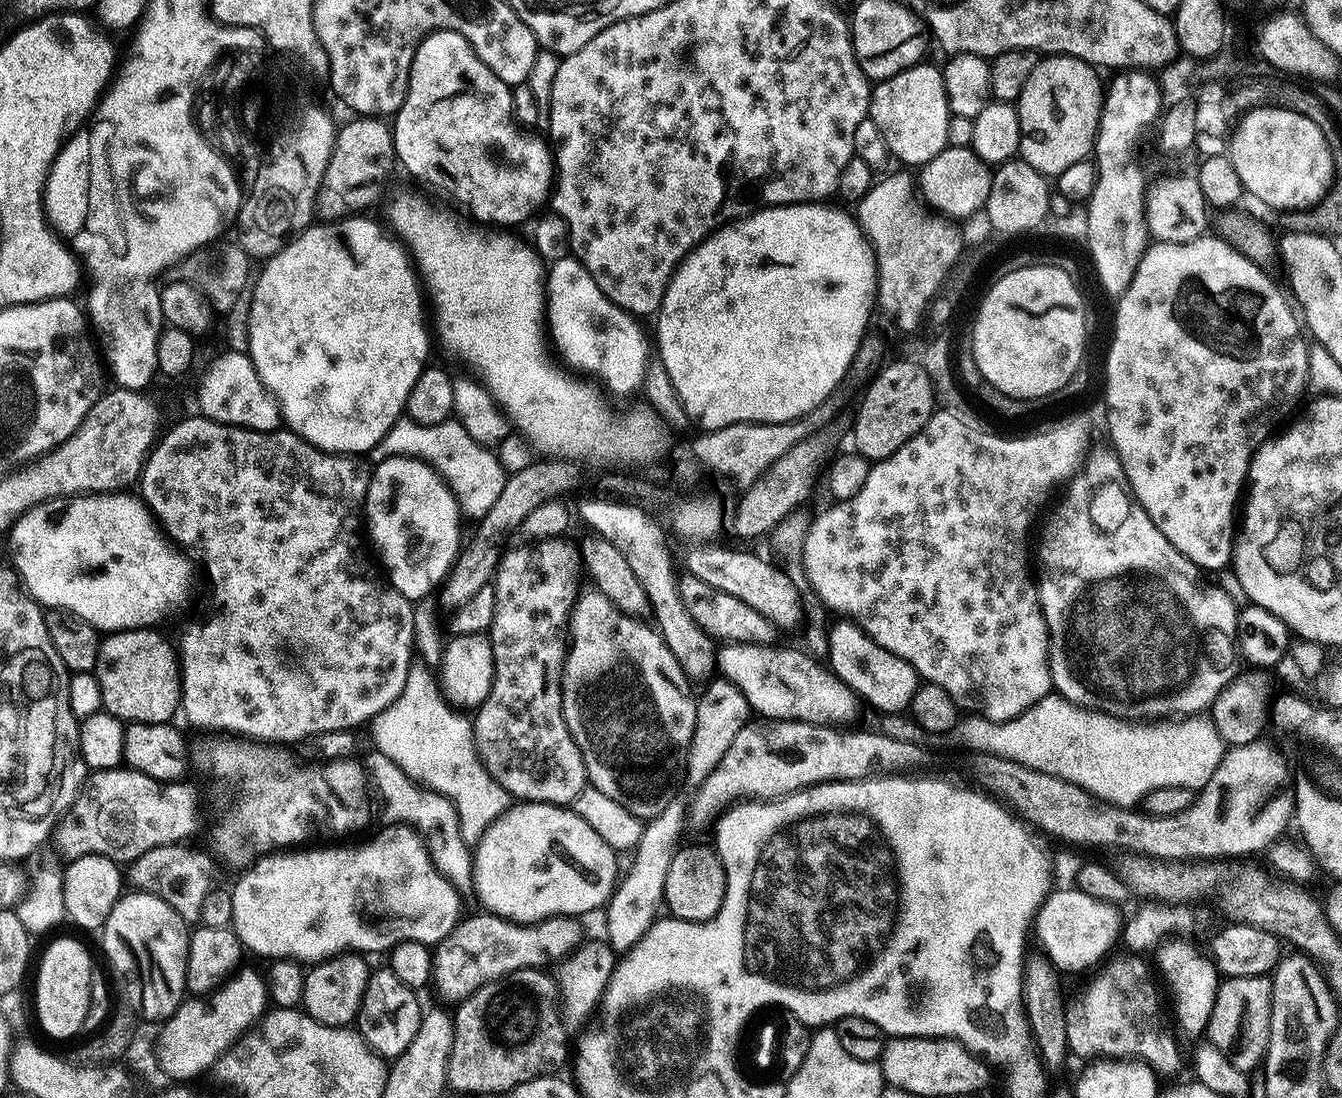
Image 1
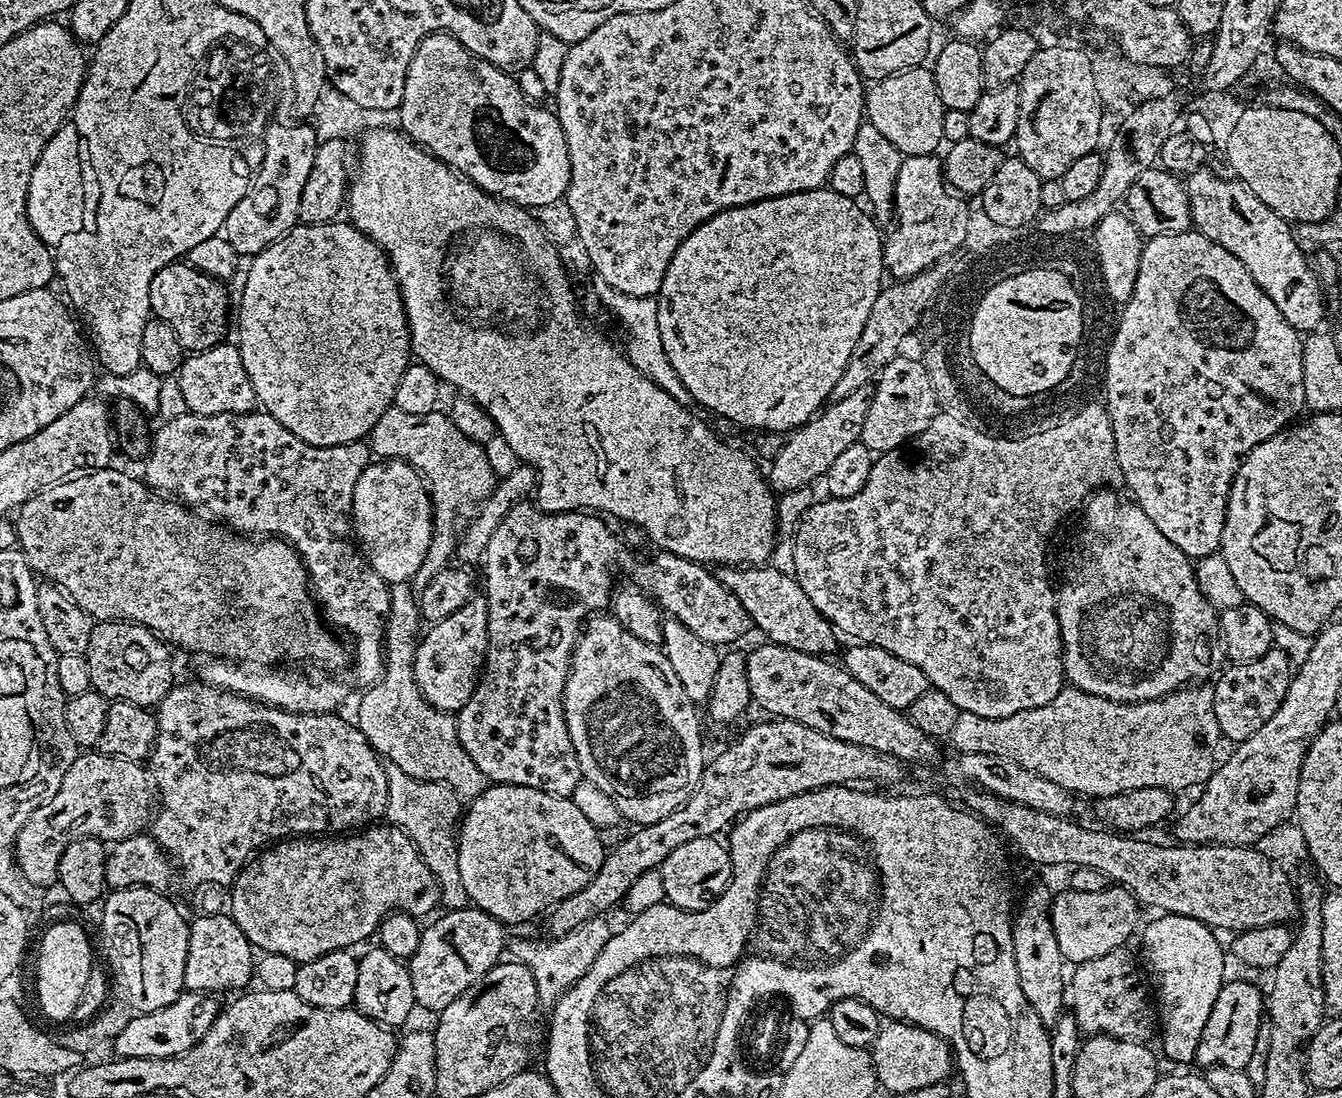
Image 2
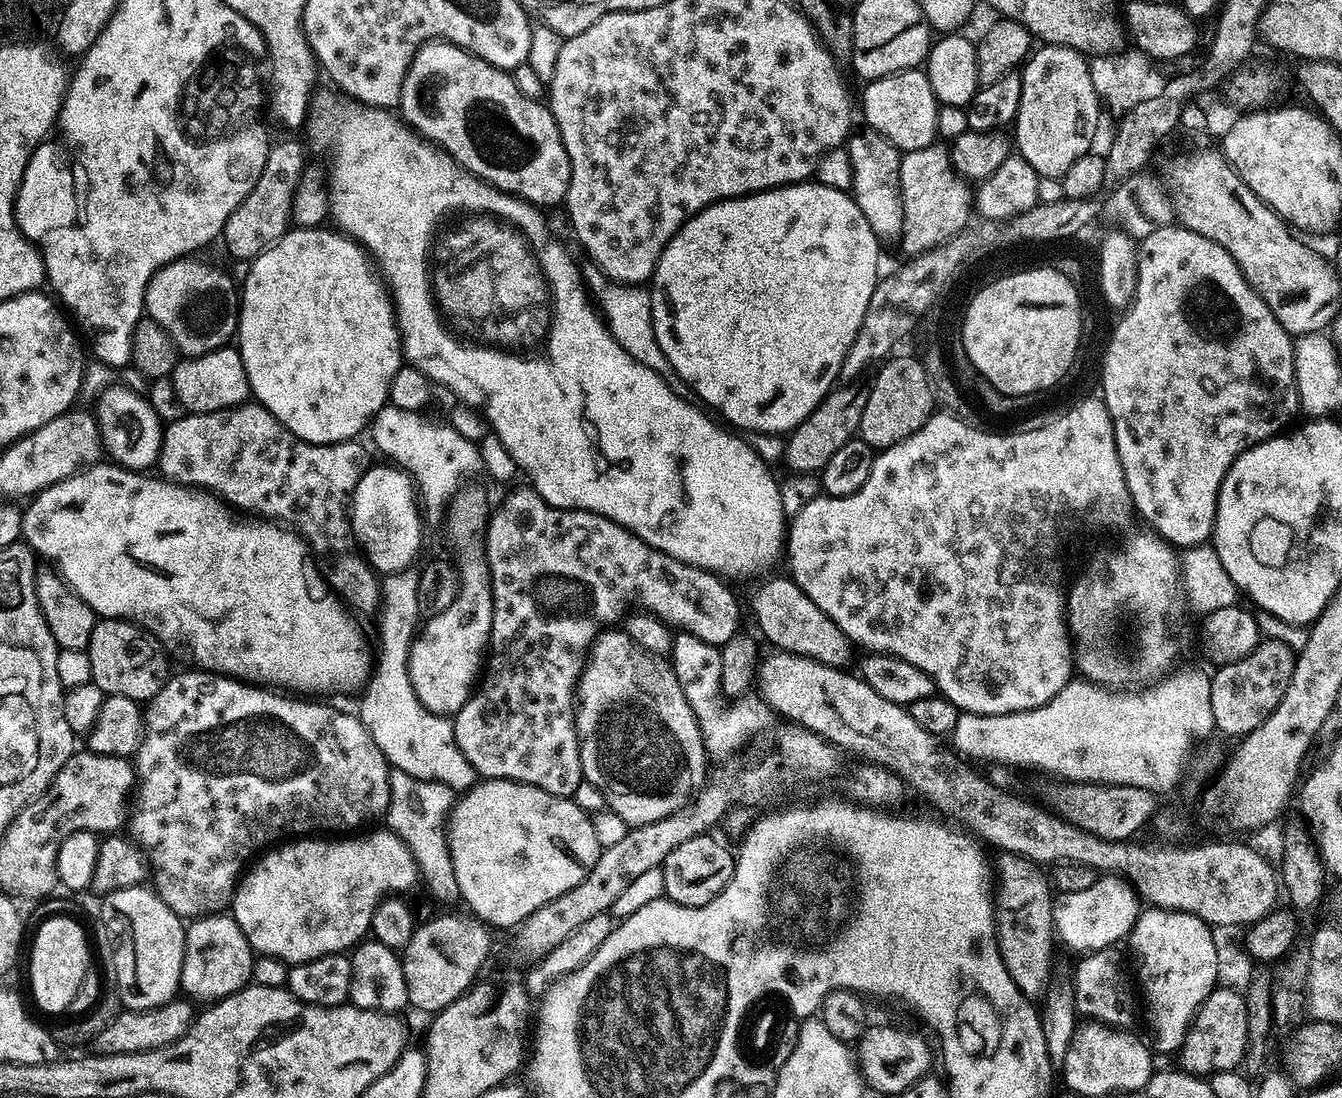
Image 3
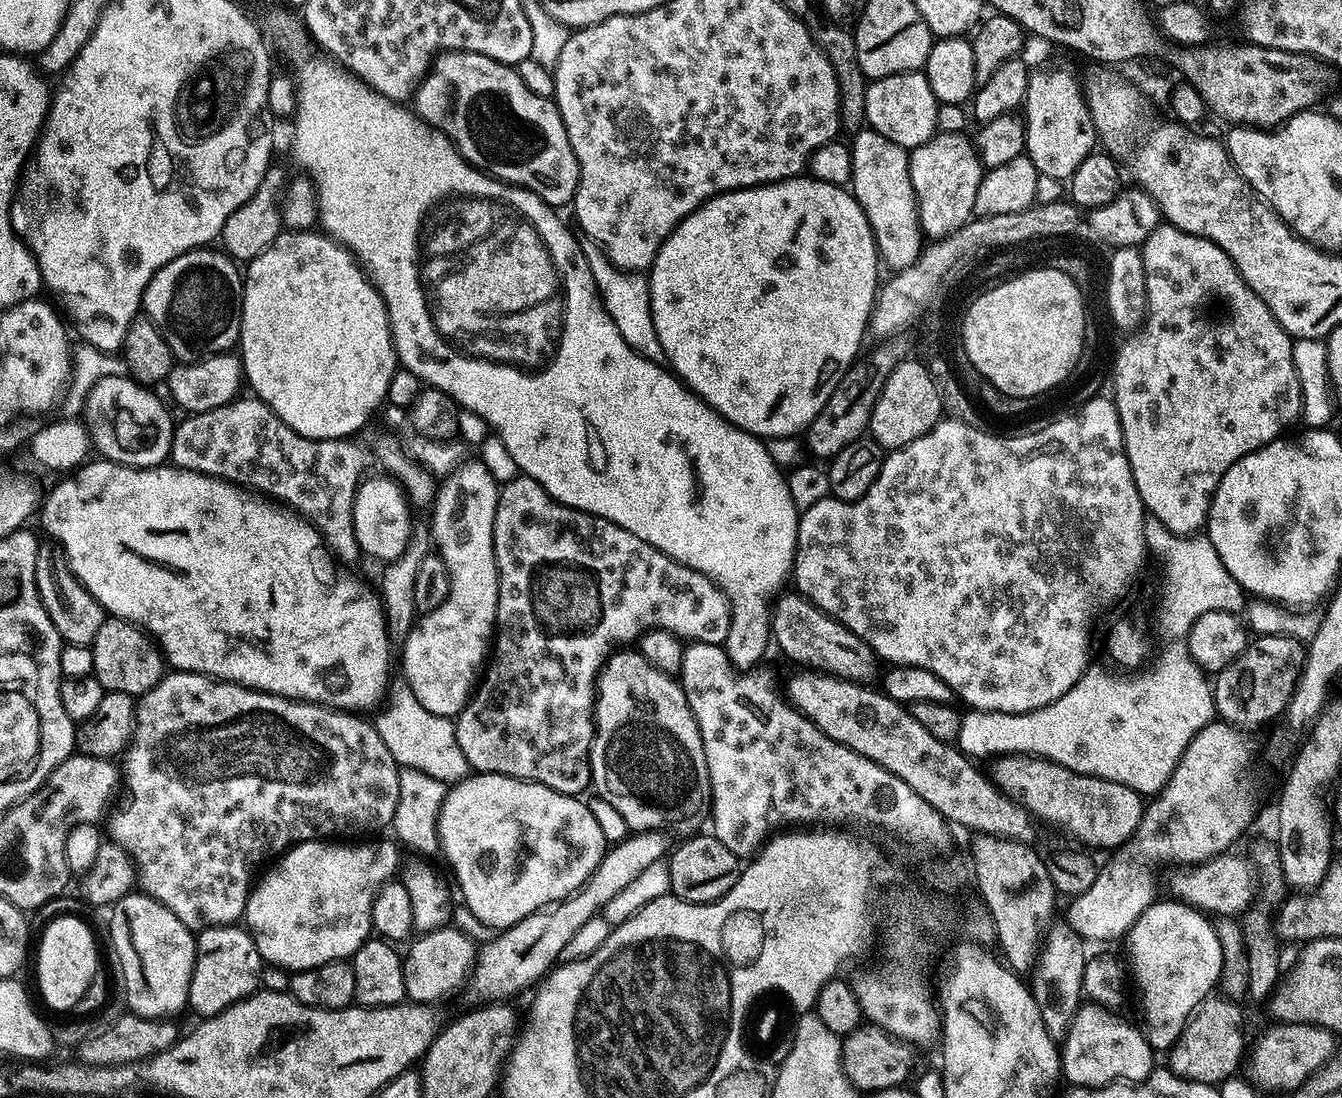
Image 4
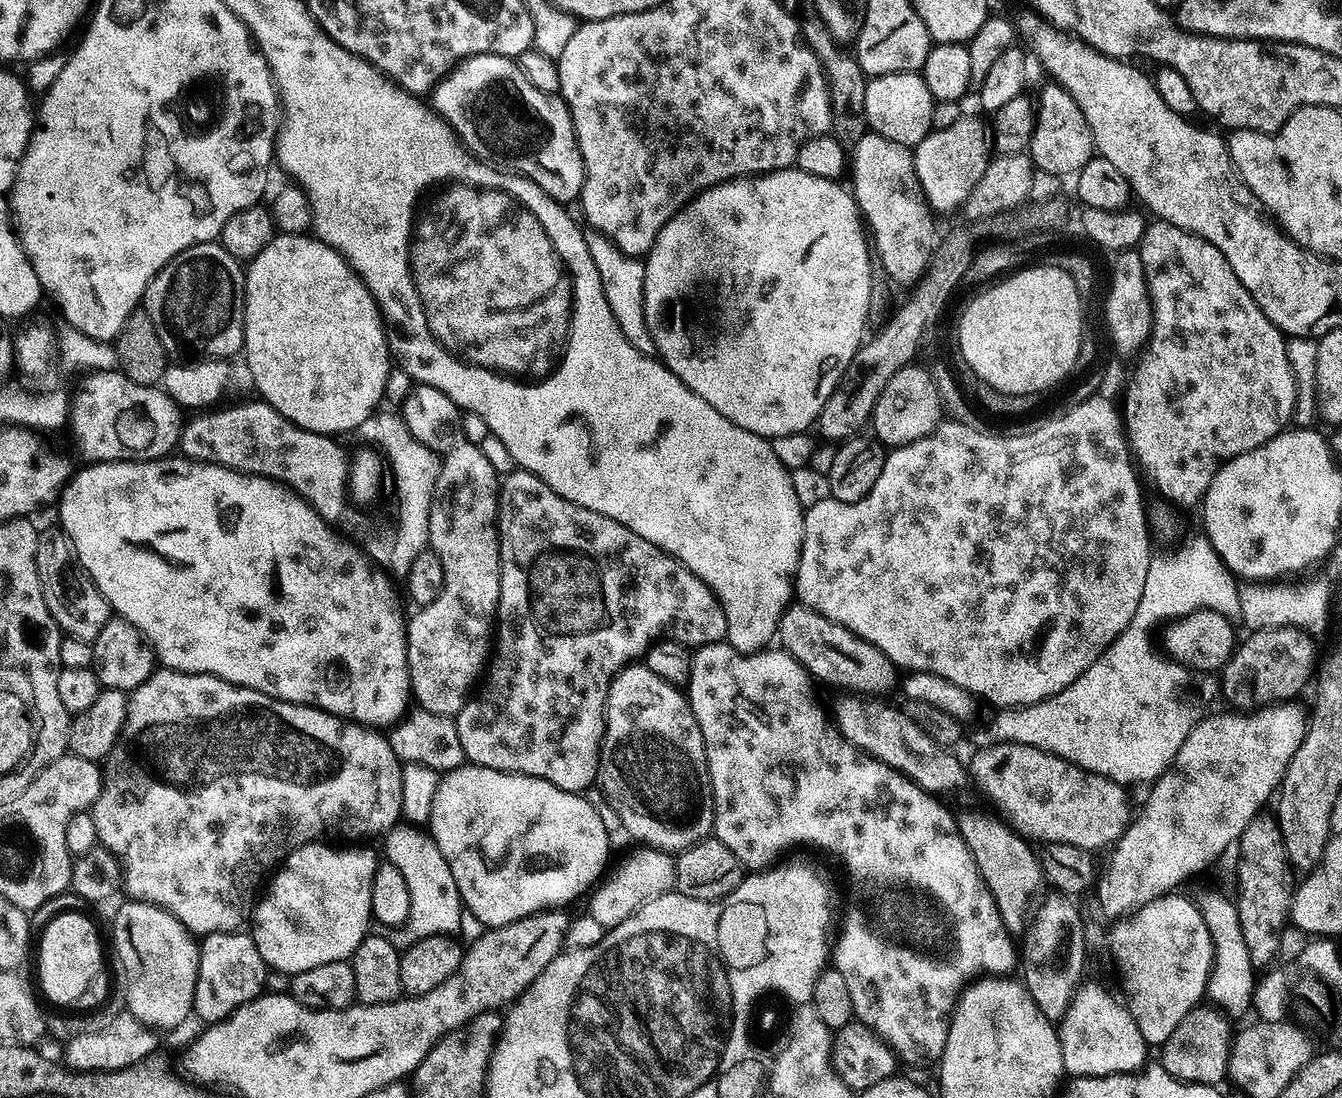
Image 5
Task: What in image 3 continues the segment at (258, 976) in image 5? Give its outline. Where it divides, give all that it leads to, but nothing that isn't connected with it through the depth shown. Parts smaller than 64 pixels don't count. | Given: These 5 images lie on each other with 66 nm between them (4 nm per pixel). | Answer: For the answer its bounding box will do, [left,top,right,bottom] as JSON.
[183,915,254,1006]

